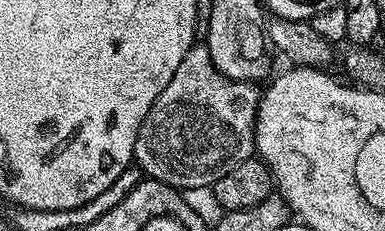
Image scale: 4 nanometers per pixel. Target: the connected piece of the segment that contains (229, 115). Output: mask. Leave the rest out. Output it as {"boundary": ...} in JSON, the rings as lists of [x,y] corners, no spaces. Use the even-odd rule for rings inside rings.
{"boundary":[[[195,45],[187,52],[187,58],[177,65],[173,81],[153,101],[135,142],[135,158],[140,172],[144,176],[156,179],[159,183],[179,185],[183,183],[207,183],[213,185],[225,173],[230,173],[241,161],[252,158],[255,150],[255,116],[256,108],[243,107],[238,111],[231,107],[231,99],[221,84],[221,76],[209,57],[206,46]]]}

